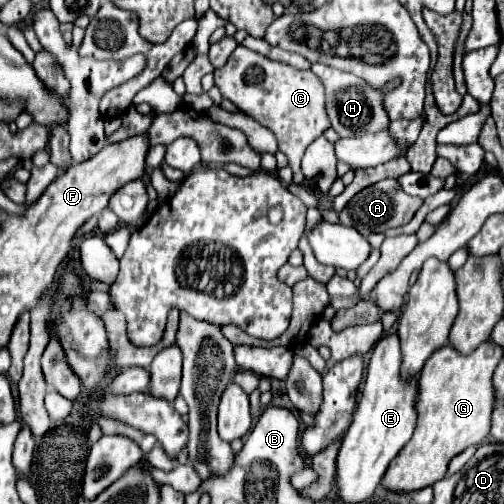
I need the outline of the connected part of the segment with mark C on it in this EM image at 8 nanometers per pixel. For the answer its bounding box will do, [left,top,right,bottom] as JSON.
[214,45,330,183]

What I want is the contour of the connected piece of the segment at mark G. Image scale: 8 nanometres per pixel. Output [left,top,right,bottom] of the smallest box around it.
[380,341,502,493]

